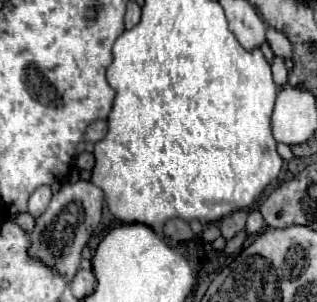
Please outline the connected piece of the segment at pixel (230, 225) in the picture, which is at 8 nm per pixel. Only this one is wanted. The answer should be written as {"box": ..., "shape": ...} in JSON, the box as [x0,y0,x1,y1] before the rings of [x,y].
{"box":[219,211,247,241],"shape":[[[235,211],[233,215],[221,219],[221,223],[219,223],[221,235],[223,235],[227,241],[233,239],[233,237],[245,227],[245,221],[247,221],[247,211]]]}

